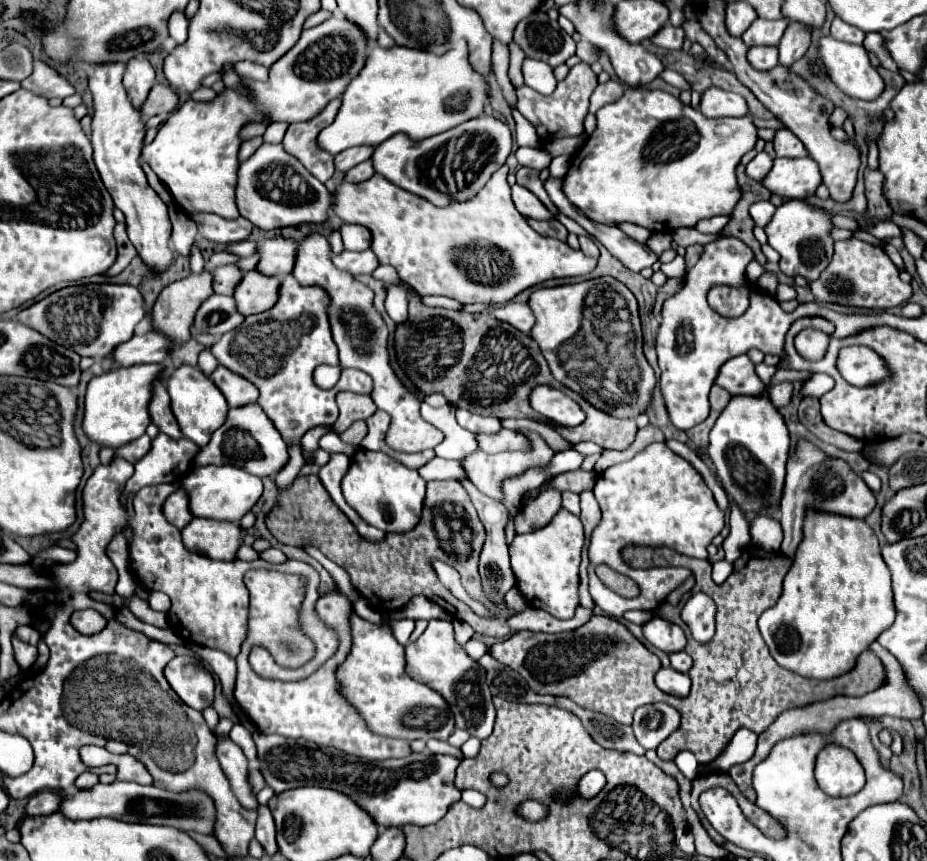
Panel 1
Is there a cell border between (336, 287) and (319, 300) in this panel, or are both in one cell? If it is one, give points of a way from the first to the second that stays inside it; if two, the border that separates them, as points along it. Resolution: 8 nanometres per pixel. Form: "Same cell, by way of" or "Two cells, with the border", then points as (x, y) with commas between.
Two cells, with the border (292, 274), (301, 285), (320, 285), (331, 296), (328, 316), (336, 348), (339, 348), (340, 367)

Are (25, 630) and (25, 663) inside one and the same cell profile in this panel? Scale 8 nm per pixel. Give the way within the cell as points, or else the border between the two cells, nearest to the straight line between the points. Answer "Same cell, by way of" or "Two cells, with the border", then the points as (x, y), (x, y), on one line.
Two cells, with the border (14, 636), (23, 643), (32, 644), (32, 646), (37, 646)

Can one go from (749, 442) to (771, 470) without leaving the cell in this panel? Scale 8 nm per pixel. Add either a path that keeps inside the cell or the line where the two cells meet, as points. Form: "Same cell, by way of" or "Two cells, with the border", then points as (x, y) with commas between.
Same cell, by way of (770, 466)

